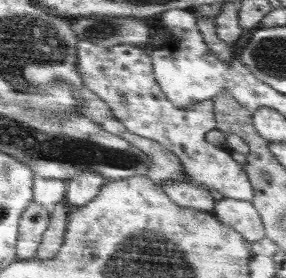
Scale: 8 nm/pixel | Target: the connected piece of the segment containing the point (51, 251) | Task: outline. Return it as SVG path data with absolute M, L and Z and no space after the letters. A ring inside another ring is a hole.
M58 202L53 211L50 228L43 235L43 242L39 246L38 260L54 258L66 240L68 206L65 202Z

